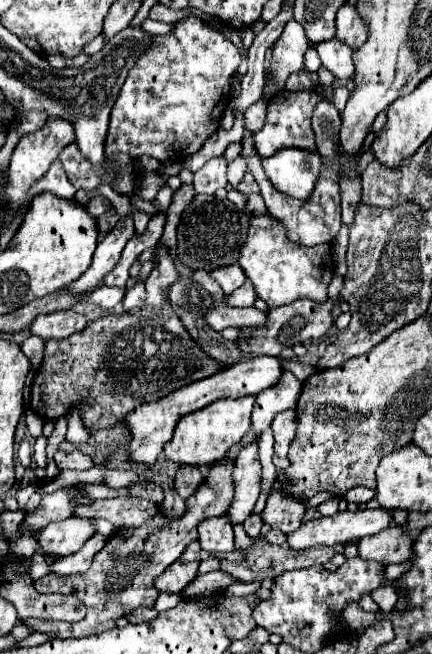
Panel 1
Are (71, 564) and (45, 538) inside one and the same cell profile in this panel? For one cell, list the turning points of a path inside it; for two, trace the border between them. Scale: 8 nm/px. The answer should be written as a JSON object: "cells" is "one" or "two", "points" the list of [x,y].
{"cells":"two","points":[[61,557],[71,555],[72,553],[77,553],[84,546],[84,543],[86,543],[88,539],[91,539],[97,533]]}

